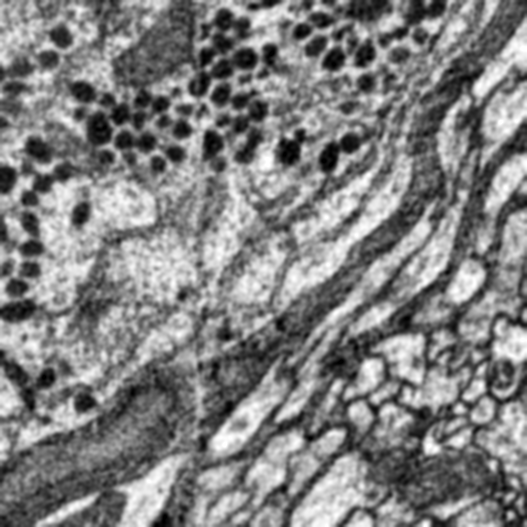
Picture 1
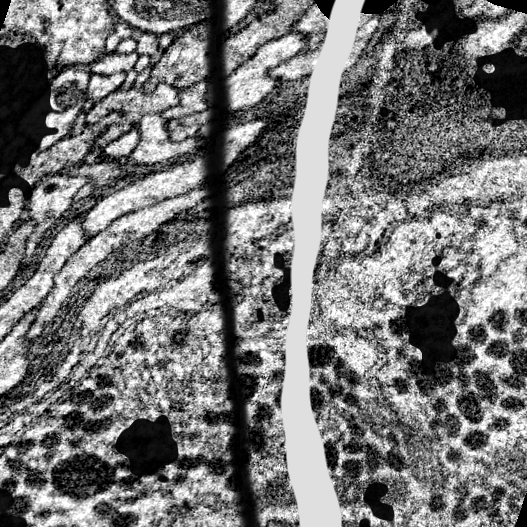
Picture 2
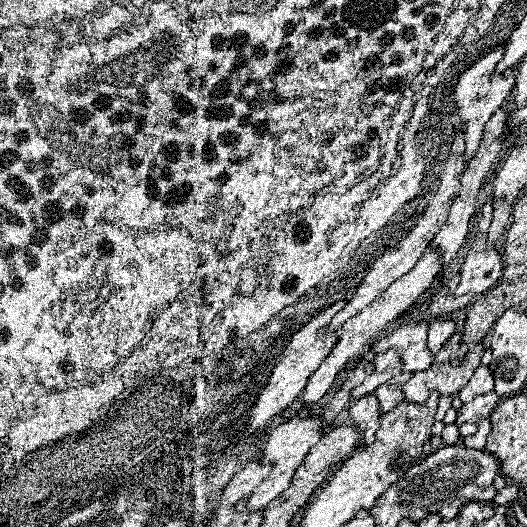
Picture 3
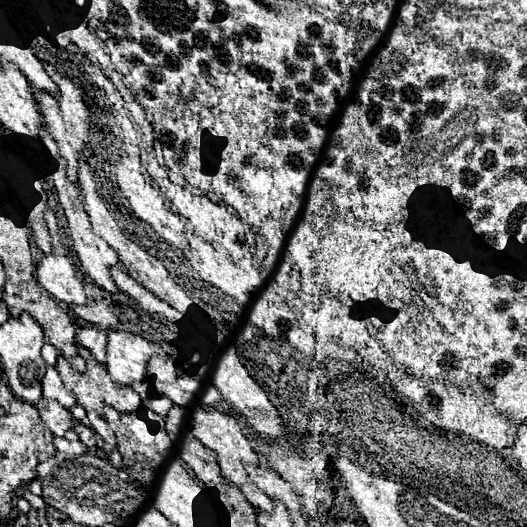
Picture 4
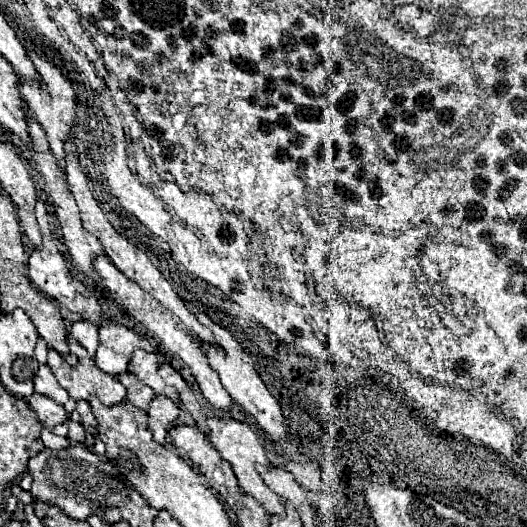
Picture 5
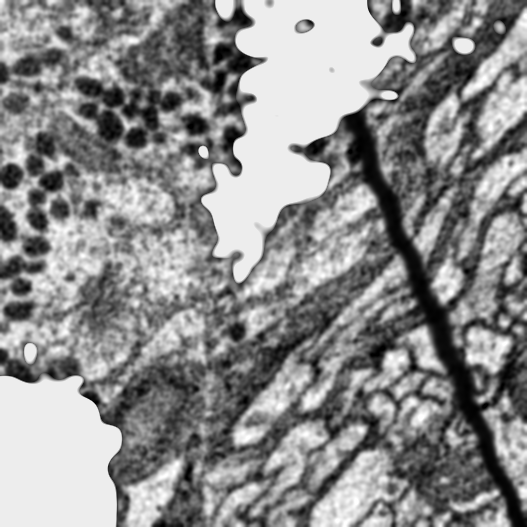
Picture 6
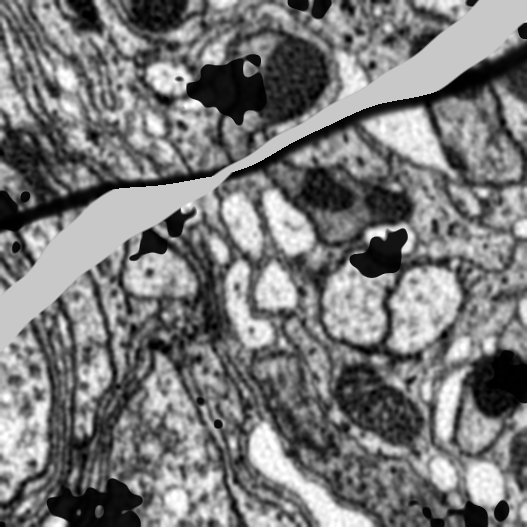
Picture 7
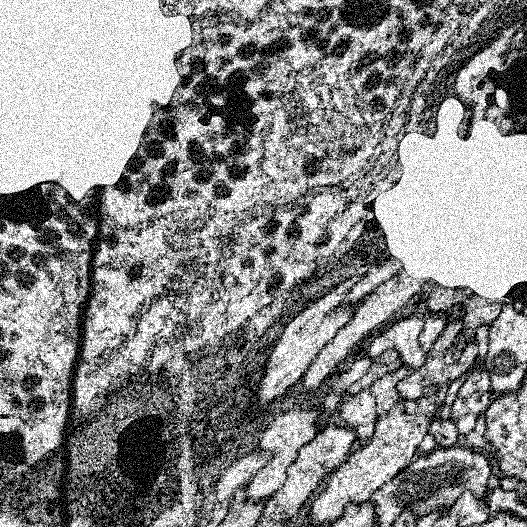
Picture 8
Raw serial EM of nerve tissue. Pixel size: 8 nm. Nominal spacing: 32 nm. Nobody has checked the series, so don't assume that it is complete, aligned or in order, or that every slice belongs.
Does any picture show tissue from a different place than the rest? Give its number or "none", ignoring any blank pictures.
7

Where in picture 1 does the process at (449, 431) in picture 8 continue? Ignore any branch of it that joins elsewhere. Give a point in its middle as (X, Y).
(454, 424)

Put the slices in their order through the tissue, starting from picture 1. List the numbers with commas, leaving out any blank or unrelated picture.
1, 6, 4, 5, 3, 2, 8

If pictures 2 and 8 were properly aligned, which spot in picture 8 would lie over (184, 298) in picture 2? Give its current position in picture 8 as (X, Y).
(318, 205)

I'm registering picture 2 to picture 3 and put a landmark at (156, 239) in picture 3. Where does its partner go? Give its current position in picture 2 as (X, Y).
(346, 319)

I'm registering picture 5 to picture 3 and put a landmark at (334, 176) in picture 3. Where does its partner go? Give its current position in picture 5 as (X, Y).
(192, 176)

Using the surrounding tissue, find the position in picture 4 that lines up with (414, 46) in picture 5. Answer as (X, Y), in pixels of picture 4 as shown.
(400, 39)

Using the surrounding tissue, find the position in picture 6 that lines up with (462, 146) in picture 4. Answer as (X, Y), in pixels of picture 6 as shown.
(61, 149)

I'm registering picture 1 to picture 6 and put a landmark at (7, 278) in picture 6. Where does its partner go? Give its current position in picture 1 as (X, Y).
(2, 280)

